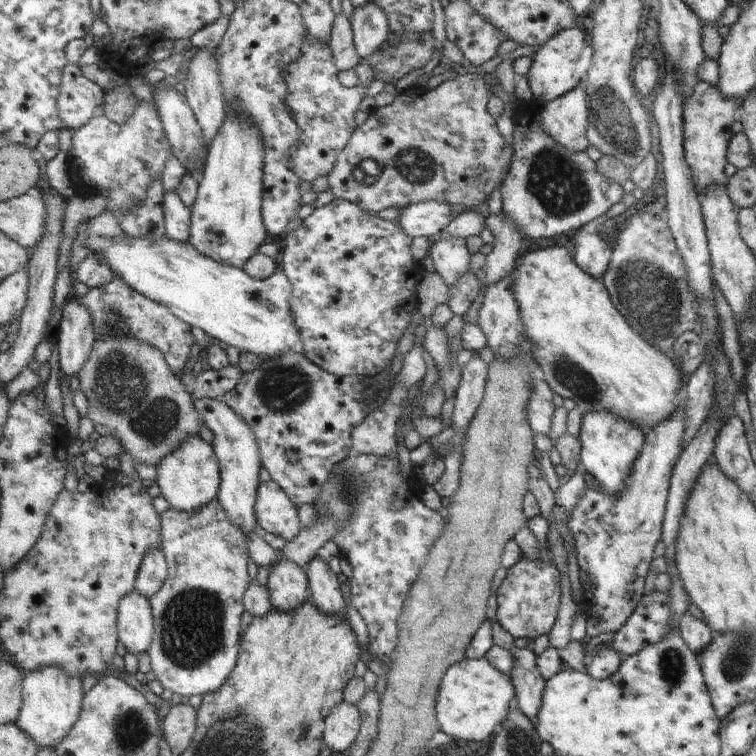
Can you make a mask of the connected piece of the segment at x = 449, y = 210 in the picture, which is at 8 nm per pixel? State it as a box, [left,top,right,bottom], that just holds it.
[396,201,458,240]

